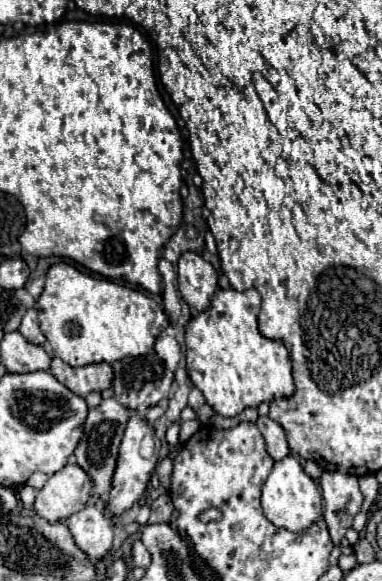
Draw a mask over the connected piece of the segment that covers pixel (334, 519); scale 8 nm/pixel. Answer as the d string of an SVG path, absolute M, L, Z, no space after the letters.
M324 471L320 483L324 497L324 521L334 545L340 545L346 529L352 527L352 519L364 503L364 495L354 475Z

